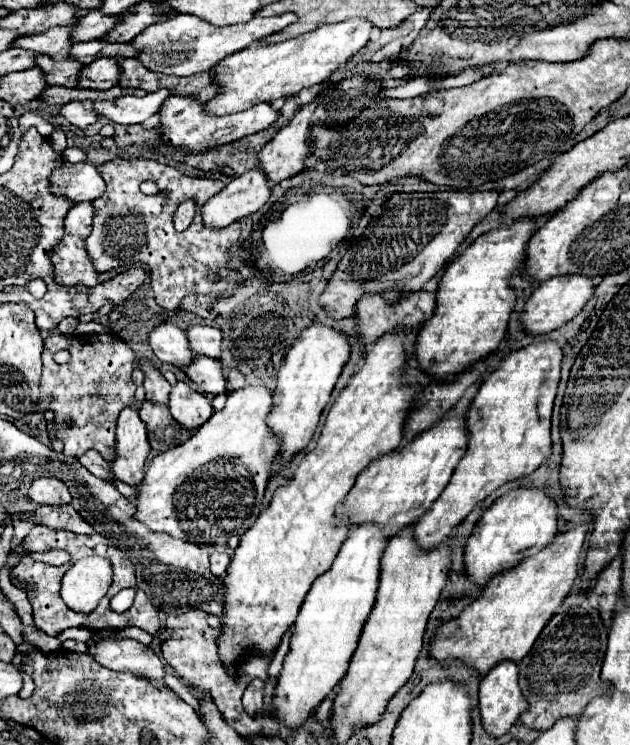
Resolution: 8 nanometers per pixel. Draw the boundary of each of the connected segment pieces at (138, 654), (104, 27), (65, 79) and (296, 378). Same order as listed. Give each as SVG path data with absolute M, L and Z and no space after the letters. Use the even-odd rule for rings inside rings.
M116 636L104 640L90 640L88 652L96 658L96 662L110 670L130 672L134 676L164 684L164 662L150 646L144 646L136 640L120 640Z
M80 8L76 12L76 16L78 16L78 24L74 26L74 32L72 32L74 42L88 42L88 40L102 38L112 28L116 28L116 24L122 18L122 16L108 16L108 14L100 12L98 8L94 8L94 10Z
M38 54L36 56L36 64L46 72L48 84L50 86L78 86L80 80L80 70L84 68L84 64L80 64L78 60L66 58L66 60L54 60L48 54Z
M312 322L310 326L306 326L296 338L294 346L288 350L278 370L274 408L268 416L268 426L282 440L280 452L284 454L284 460L290 460L310 442L318 426L320 414L328 404L330 392L348 358L350 358L348 334L320 322Z

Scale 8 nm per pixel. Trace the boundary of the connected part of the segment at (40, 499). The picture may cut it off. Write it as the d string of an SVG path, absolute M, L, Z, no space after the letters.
M58 478L34 480L32 486L28 488L28 496L30 496L30 500L34 500L40 506L44 506L44 504L68 504L72 500L68 486L64 482L60 482Z

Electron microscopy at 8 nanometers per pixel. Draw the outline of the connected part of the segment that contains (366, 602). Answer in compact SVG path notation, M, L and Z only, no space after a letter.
M364 522L360 526L354 526L348 534L348 538L342 542L338 556L334 558L330 570L326 570L310 588L306 594L306 600L300 608L300 614L294 624L294 634L290 640L290 652L284 660L284 668L278 676L278 688L274 698L274 716L288 724L288 726L300 726L306 716L334 690L334 686L342 680L342 676L348 670L348 662L358 646L358 638L362 632L362 626L372 612L372 606L376 602L378 582L380 582L380 560L384 554L388 540L382 536L382 528L372 522Z

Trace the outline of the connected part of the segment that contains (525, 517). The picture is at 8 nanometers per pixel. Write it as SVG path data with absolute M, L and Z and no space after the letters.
M518 486L514 490L510 490L508 494L500 496L498 500L494 500L494 504L482 514L482 518L476 522L468 542L466 542L466 550L464 550L464 564L468 570L468 576L484 586L490 582L490 578L502 570L510 570L514 568L514 554L520 550L528 550L528 548L544 548L546 544L550 544L554 540L554 536L558 534L558 506L554 502L554 498L550 494L546 494L546 486Z

